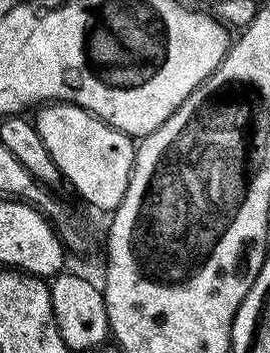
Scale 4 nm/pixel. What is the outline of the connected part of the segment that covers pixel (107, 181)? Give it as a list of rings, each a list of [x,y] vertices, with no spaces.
[[[51,103],[37,113],[37,132],[43,137],[47,153],[51,153],[51,161],[60,169],[62,180],[70,183],[91,206],[106,213],[116,211],[133,172],[134,140],[74,103]]]

